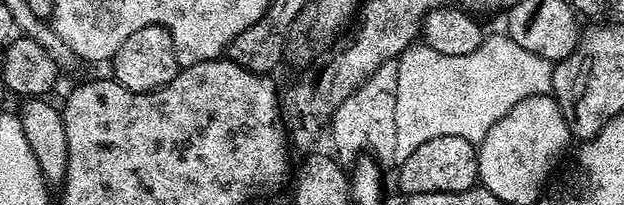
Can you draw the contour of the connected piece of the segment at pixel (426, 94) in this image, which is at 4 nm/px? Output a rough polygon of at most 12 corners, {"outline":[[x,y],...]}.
{"outline":[[512,37],[470,55],[400,54],[395,154],[479,143],[522,99],[551,94],[553,62]]}

